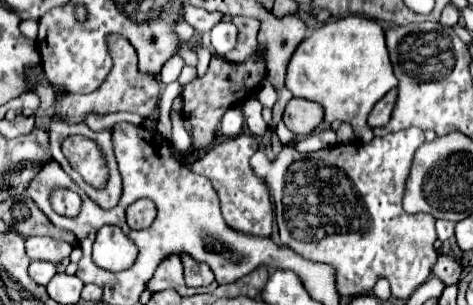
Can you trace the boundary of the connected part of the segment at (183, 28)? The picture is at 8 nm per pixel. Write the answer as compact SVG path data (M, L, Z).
M178 18L178 22L176 22L174 30L176 30L176 34L178 34L184 42L188 42L188 40L192 38L192 34L194 34L194 28L192 28L184 18Z

